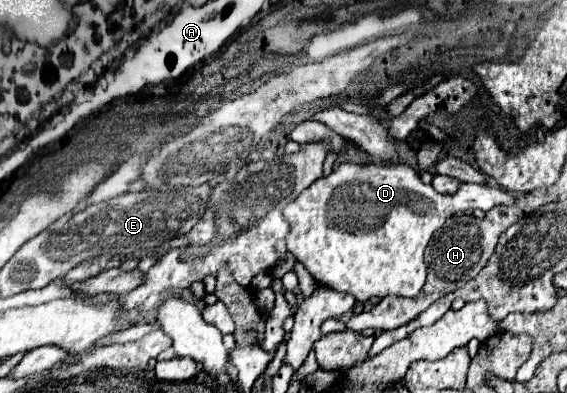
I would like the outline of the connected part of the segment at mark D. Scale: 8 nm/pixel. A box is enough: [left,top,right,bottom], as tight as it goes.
[285,161,517,301]

